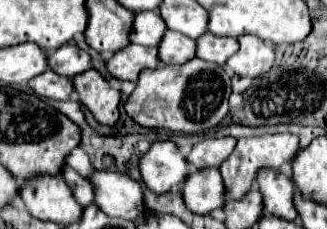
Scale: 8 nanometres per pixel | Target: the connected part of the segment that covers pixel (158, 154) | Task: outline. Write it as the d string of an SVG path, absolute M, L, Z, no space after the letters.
M171 140L153 142L141 158L141 176L149 190L165 194L183 186L189 176L189 164Z

